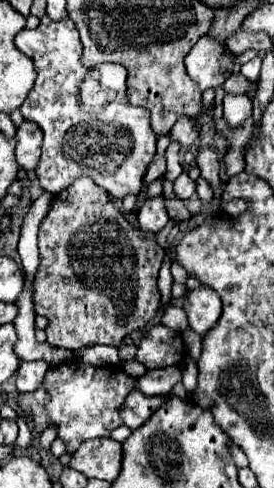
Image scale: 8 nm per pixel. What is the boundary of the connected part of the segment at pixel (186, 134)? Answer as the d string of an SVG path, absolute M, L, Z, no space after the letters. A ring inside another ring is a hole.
M179 117L171 129L171 139L179 141L183 147L189 147L197 137L199 129L195 129L195 121L191 121L191 117Z

